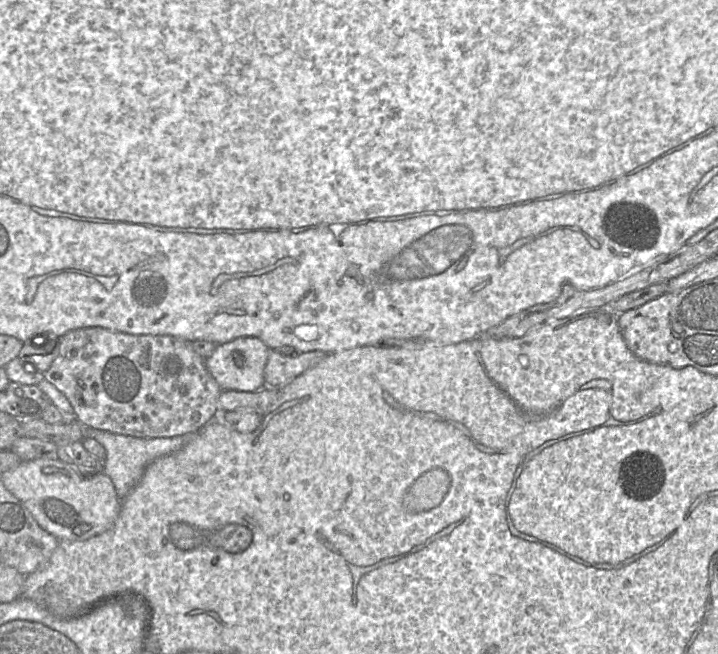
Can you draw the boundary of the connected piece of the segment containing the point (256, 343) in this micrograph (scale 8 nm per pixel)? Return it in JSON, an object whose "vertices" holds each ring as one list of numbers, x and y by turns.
{"vertices":[[242,336,219,344,205,359,205,364,222,390,257,391,265,386,264,370,271,349,255,336]]}

